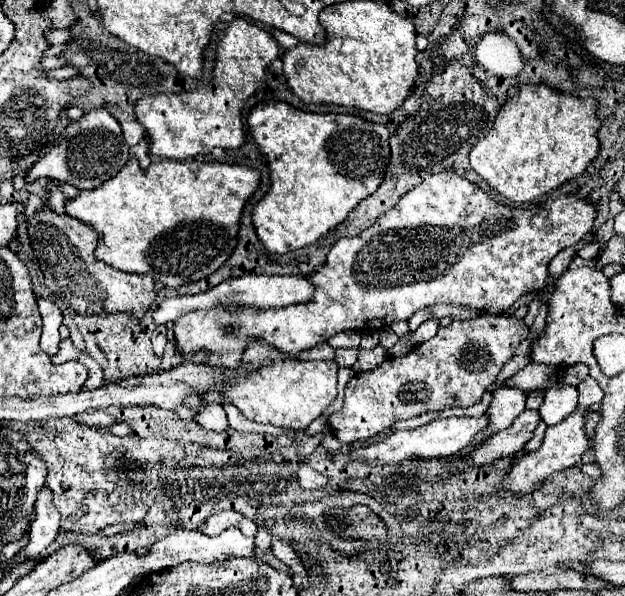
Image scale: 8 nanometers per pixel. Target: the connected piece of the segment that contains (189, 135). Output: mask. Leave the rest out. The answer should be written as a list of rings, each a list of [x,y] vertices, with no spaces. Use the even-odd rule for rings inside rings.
[[[234,18],[220,38],[214,80],[208,86],[188,94],[146,96],[134,104],[138,122],[148,130],[150,154],[186,160],[198,154],[210,154],[214,148],[242,148],[246,144],[242,108],[246,100],[266,84],[266,68],[276,58],[280,58],[280,46],[270,30],[246,18]]]

